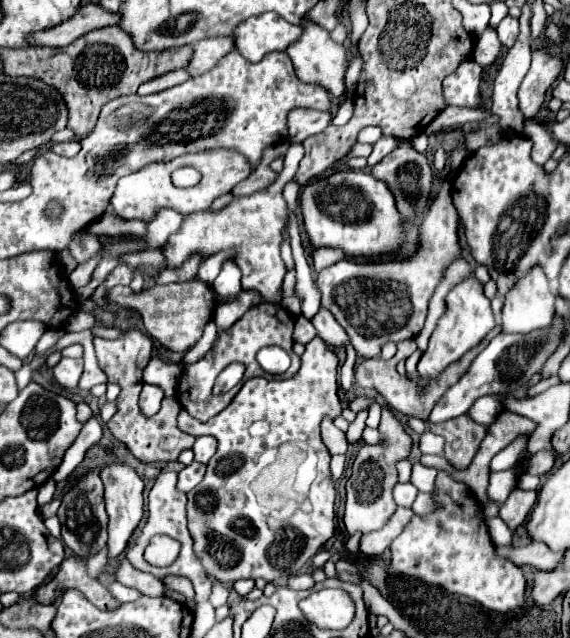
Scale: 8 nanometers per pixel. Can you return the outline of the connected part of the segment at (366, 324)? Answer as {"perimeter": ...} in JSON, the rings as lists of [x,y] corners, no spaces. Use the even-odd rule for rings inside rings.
{"perimeter":[[[444,182],[418,230],[418,252],[402,260],[358,262],[344,258],[320,272],[322,308],[328,308],[346,330],[358,356],[376,358],[382,344],[416,338],[428,314],[428,300],[434,294],[442,270],[460,256],[458,212],[452,204],[450,182]]]}

